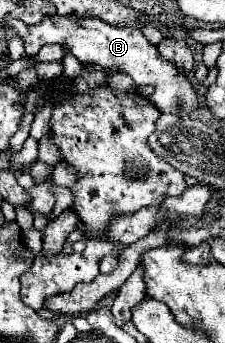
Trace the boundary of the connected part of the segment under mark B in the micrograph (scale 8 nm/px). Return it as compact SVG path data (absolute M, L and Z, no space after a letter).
M48 17L38 25L26 27L26 33L20 33L26 41L26 53L36 55L38 49L46 43L66 43L72 51L72 55L78 57L80 63L94 63L106 71L112 73L126 73L130 75L136 85L152 85L152 103L160 113L178 113L178 115L192 115L196 109L200 109L206 99L200 95L188 73L174 65L172 61L166 61L162 55L158 55L158 49L148 43L148 39L138 29L130 27L114 27L108 23L102 23L96 17Z

